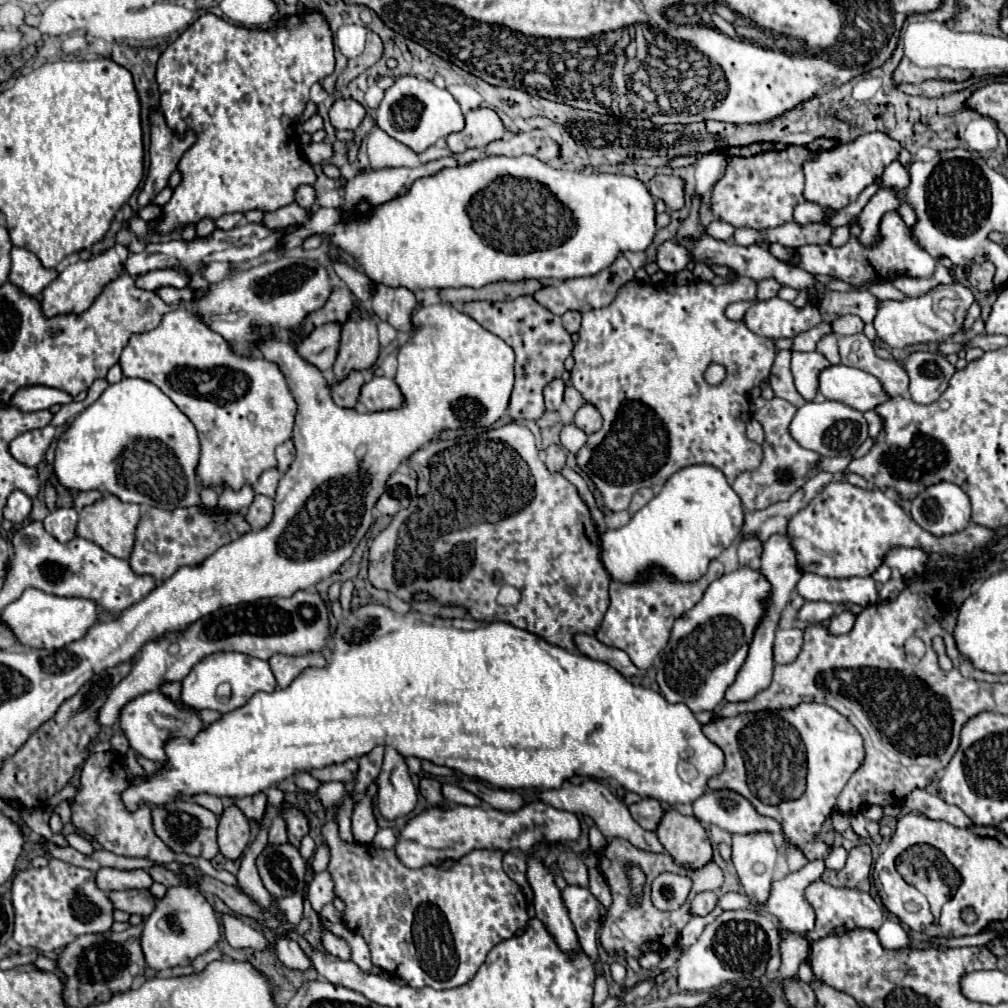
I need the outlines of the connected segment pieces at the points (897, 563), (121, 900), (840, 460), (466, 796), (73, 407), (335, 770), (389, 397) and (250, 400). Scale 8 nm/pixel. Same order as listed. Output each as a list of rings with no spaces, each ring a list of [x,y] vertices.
[[[890,548],[884,562],[890,568],[898,568],[904,578],[912,578],[928,568],[928,554],[920,548]]]
[[[122,890],[122,892],[108,892],[108,898],[116,910],[124,910],[128,914],[138,914],[148,918],[152,908],[156,906],[156,898],[150,896],[148,890]]]
[[[833,456],[833,457],[822,457],[822,462],[820,462],[820,466],[822,466],[822,470],[826,470],[826,472],[832,472],[833,474],[842,473],[851,462],[852,456]]]
[[[442,784],[442,796],[450,804],[464,804],[464,806],[480,806],[482,800],[468,790],[456,786],[456,784]]]
[[[70,402],[70,404],[61,406],[59,412],[53,415],[52,425],[53,426],[62,426],[65,423],[80,414],[82,412],[82,404],[78,404],[78,402]]]
[[[346,760],[344,764],[330,764],[330,766],[324,766],[324,768],[318,768],[318,770],[310,770],[310,774],[314,778],[318,778],[320,782],[338,780],[342,784],[354,780],[356,772],[358,772],[358,762],[356,760]]]
[[[374,376],[360,388],[358,400],[372,412],[380,408],[396,408],[396,404],[400,404],[400,388],[396,388],[396,382],[386,376]]]
[[[184,306],[164,314],[154,330],[134,334],[122,350],[118,364],[122,366],[124,376],[156,384],[192,420],[200,438],[200,462],[196,472],[204,488],[228,484],[232,490],[240,490],[244,484],[256,484],[264,470],[276,466],[274,450],[290,438],[296,416],[294,396],[276,364],[258,356],[256,360],[232,356],[224,338],[210,328],[204,328],[204,322]]]

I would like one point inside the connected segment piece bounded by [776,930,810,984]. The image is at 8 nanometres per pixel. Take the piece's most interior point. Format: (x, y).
(793, 948)

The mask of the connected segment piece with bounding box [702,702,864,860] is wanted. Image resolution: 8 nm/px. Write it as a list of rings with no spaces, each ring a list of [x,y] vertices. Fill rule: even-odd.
[[[802,702],[796,708],[784,712],[760,710],[760,712],[738,714],[734,718],[714,718],[712,722],[702,726],[702,732],[726,754],[724,772],[708,782],[710,790],[734,790],[742,794],[756,808],[758,814],[776,818],[784,828],[786,840],[800,846],[808,860],[828,856],[830,848],[824,842],[816,840],[816,832],[820,830],[824,820],[832,814],[838,794],[842,792],[844,784],[848,782],[852,772],[856,772],[856,768],[862,764],[864,758],[862,736],[848,720],[844,720],[844,716],[840,716],[836,710],[828,708],[826,704]]]

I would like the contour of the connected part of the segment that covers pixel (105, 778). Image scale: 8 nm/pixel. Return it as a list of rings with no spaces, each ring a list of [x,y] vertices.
[[[96,742],[88,754],[88,758],[82,762],[82,774],[78,794],[70,802],[72,806],[72,824],[78,828],[78,832],[96,838],[104,850],[126,856],[126,858],[148,858],[158,864],[179,862],[192,864],[202,874],[216,878],[227,885],[236,886],[235,875],[227,871],[218,871],[204,858],[194,858],[186,854],[172,852],[154,832],[152,820],[150,820],[150,808],[138,808],[136,812],[124,812],[120,808],[120,788],[124,788],[124,770],[110,770],[108,758],[116,758],[116,752],[110,748],[108,742]]]

